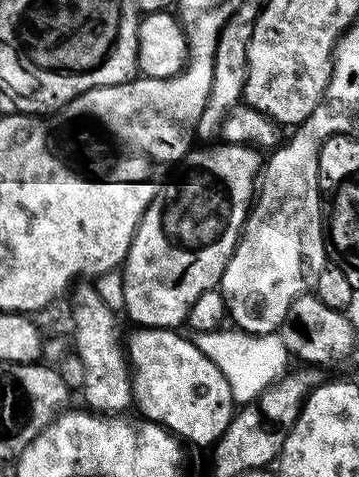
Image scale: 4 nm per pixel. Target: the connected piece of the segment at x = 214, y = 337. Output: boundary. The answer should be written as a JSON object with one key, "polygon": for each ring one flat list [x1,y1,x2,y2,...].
{"polygon":[[220,326,213,332,198,332,195,341,216,364,230,382,238,397,258,396,272,380,291,363,289,337,284,331,251,333,236,326]]}

